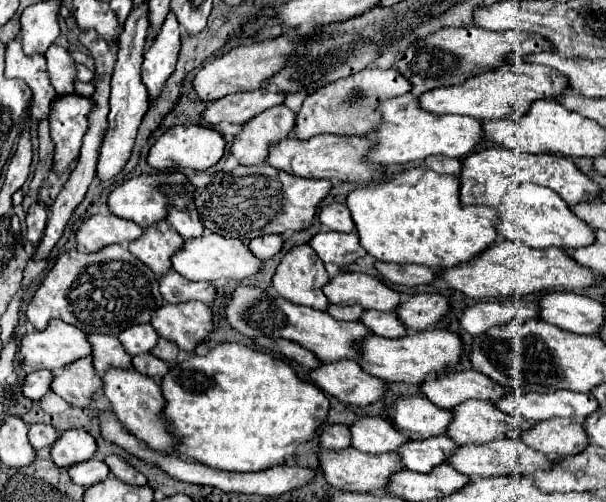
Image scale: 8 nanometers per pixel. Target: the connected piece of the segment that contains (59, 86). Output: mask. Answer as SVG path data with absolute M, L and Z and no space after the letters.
M52 44L46 50L46 60L48 60L48 74L50 74L50 84L54 86L56 92L60 94L70 94L74 92L74 82L76 82L76 62L68 54L66 48Z

